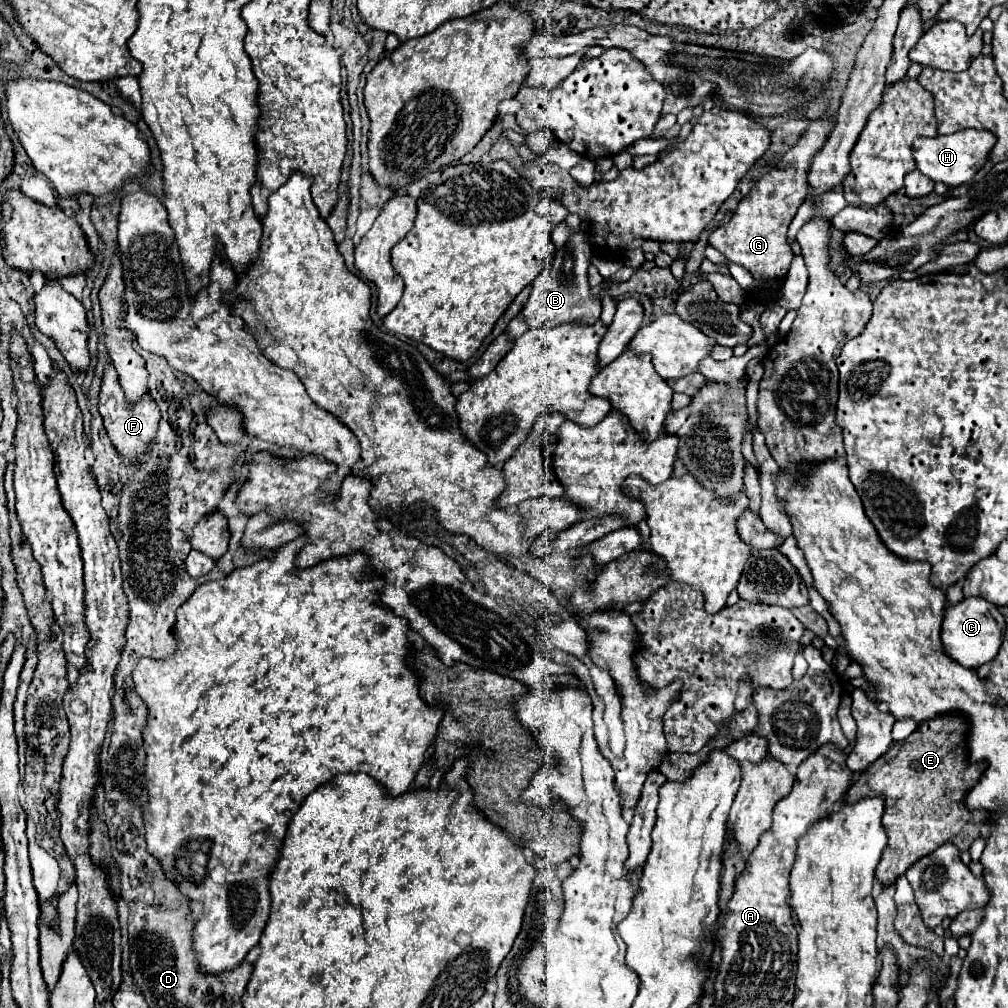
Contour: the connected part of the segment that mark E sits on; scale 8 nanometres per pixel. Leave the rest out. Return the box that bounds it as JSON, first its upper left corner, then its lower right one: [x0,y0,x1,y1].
[843,714,989,886]

